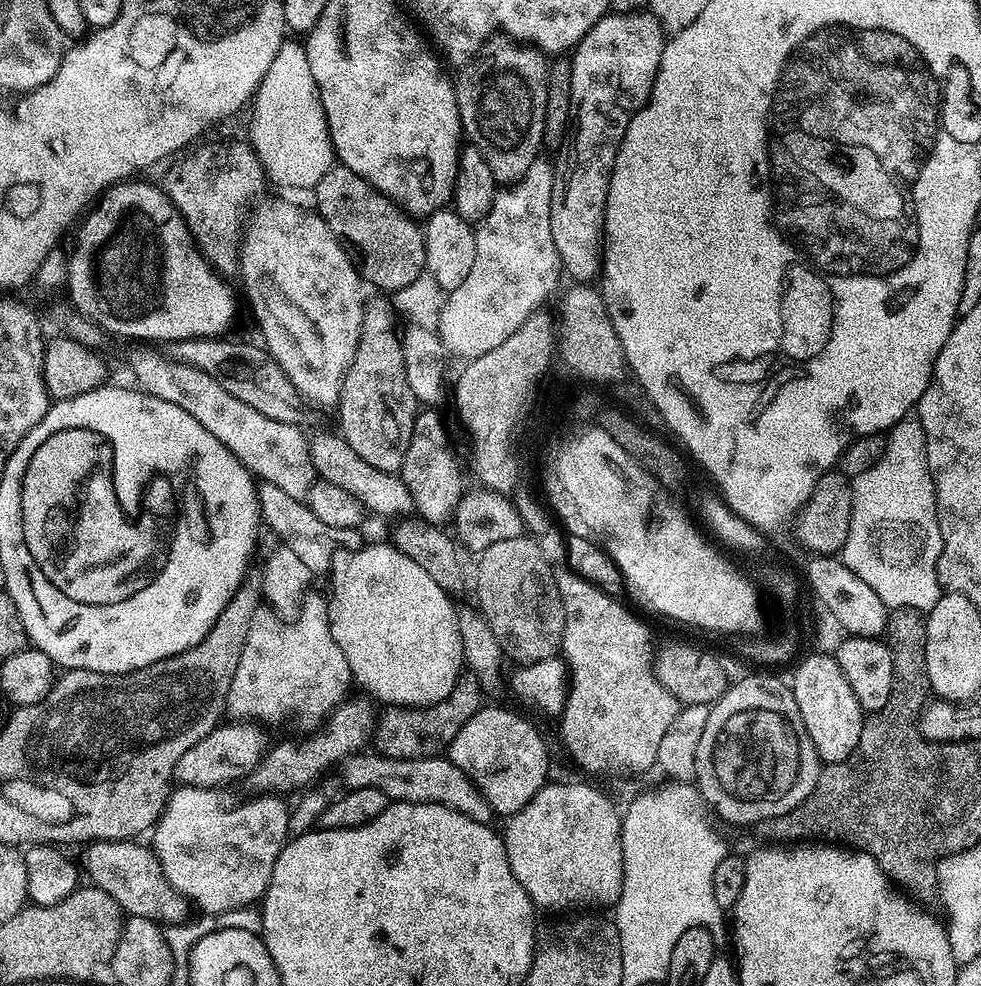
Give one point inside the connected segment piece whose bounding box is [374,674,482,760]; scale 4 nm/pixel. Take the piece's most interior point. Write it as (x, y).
(405, 733)

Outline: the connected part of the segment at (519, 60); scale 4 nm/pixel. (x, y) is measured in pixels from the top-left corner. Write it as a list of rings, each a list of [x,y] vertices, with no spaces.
[[[489,42],[475,58],[459,69],[460,77],[455,77],[454,87],[460,127],[467,143],[486,158],[490,174],[494,174],[497,185],[512,186],[530,170],[530,166],[541,155],[543,142],[543,118],[546,117],[547,78],[549,61],[545,53],[516,42],[496,44]]]

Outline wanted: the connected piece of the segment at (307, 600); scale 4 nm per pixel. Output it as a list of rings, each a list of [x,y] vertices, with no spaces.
[[[305,595],[296,614],[296,620],[289,624],[279,620],[276,617],[279,615],[268,606],[261,606],[254,614],[254,622],[250,622],[250,634],[246,634],[242,658],[238,658],[238,670],[234,670],[228,690],[226,712],[229,717],[243,718],[248,722],[261,720],[264,724],[284,724],[292,720],[293,726],[301,728],[302,733],[312,734],[337,706],[344,703],[349,695],[348,687],[353,687],[354,681],[346,654],[338,650],[338,642],[334,642],[334,634],[330,634],[327,599],[323,595]]]

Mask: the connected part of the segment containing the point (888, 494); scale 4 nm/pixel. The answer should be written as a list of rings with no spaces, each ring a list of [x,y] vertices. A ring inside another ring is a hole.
[[[909,414],[886,433],[886,450],[866,474],[851,477],[852,513],[850,514],[850,534],[842,549],[844,565],[882,602],[888,609],[917,608],[927,614],[940,601],[942,589],[940,579],[936,577],[938,558],[942,554],[942,530],[938,522],[936,509],[936,491],[928,465],[926,454],[926,434],[922,422],[915,415]]]

